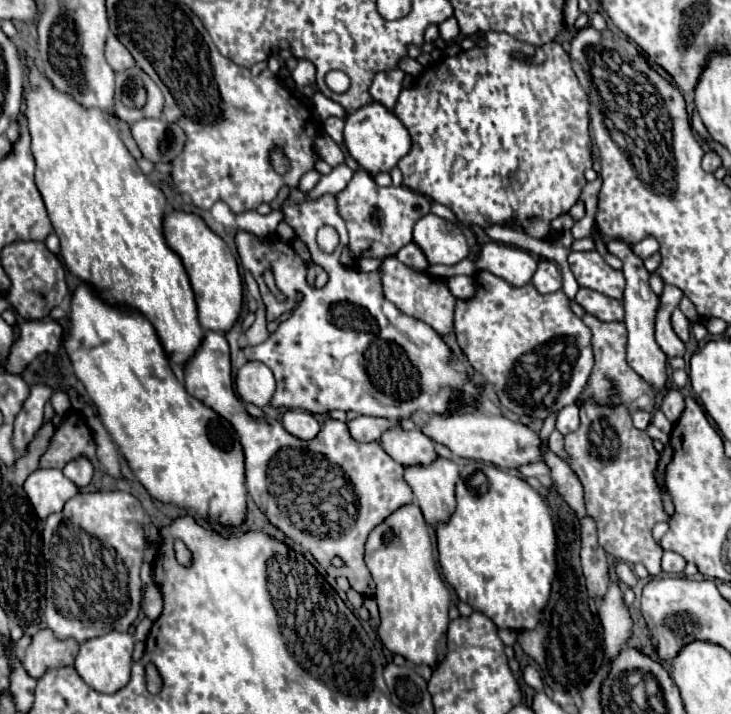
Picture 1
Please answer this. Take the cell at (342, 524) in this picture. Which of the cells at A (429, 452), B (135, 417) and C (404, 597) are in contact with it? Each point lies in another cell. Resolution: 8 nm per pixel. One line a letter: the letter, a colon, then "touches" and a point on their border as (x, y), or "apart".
A: touches (390, 456)
B: touches (233, 429)
C: touches (366, 541)

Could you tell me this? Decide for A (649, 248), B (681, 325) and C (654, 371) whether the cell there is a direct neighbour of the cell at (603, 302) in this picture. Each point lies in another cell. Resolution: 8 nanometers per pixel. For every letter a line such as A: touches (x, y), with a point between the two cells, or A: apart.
A: apart
B: apart
C: touches (623, 310)

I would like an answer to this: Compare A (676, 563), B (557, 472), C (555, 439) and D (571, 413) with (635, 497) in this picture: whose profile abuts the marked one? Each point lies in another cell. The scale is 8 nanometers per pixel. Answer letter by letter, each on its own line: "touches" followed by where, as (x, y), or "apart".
A: touches (660, 563)
B: touches (580, 484)
C: touches (564, 448)
D: touches (579, 421)

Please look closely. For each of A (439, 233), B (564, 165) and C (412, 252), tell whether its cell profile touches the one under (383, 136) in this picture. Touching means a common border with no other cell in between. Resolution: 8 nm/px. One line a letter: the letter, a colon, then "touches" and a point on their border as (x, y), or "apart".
A: apart
B: touches (408, 132)
C: apart

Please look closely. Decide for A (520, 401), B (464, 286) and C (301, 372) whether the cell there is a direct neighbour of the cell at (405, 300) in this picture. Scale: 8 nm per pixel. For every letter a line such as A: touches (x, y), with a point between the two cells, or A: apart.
A: touches (453, 315)
B: touches (450, 290)
C: touches (401, 310)

